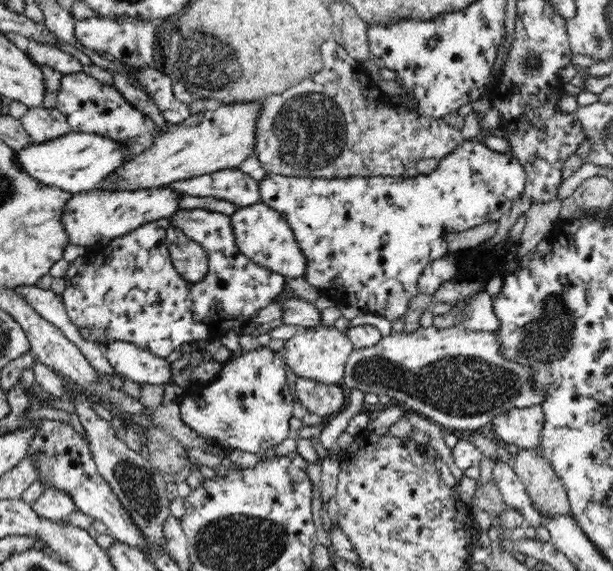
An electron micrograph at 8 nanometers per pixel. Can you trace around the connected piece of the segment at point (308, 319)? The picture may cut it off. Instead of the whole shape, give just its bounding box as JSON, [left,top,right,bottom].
[278,293,322,330]

